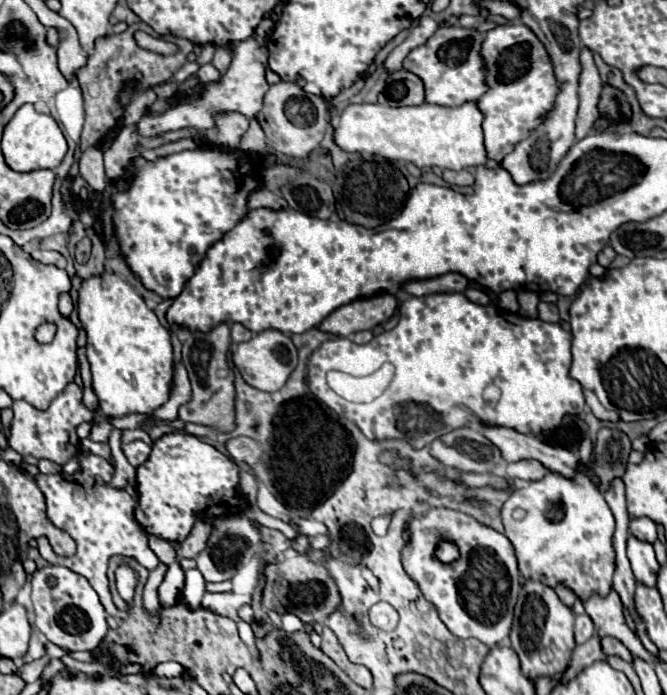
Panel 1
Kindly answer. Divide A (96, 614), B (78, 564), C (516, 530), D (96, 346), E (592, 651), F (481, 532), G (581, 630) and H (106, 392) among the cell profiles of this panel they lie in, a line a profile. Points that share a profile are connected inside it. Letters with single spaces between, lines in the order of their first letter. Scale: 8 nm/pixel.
A
B
C
D H
E
F
G

